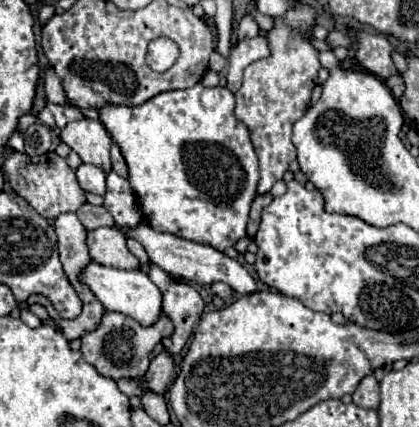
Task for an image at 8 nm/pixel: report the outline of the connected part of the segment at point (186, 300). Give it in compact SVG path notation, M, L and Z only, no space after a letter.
M155 264L149 266L149 278L163 292L163 312L171 318L171 322L175 326L173 336L171 336L173 344L171 344L169 352L173 356L177 356L181 352L181 348L187 344L187 340L193 332L193 326L199 322L205 302L199 296L197 288L193 288L187 282L173 280L169 274L165 274Z

